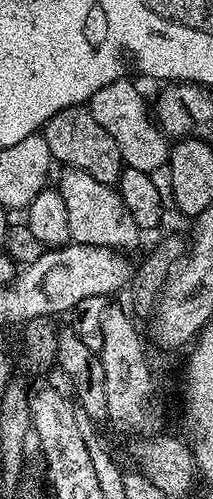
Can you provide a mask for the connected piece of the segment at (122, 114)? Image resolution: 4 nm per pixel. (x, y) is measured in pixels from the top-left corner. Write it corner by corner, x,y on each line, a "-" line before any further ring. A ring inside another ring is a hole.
125,78
102,86
102,90
93,94
86,107
94,122
98,122
98,126
102,126
102,130
106,130
106,134
110,134
114,142
118,142
118,154
125,165
150,174
169,163
170,140
154,119
149,101
148,104
144,101
143,94
132,82
131,79

